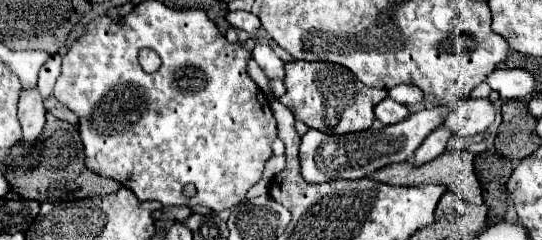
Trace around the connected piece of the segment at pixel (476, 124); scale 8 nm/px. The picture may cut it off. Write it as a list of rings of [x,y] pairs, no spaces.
[[[489,98],[479,100],[459,100],[455,104],[447,104],[451,114],[447,118],[447,126],[457,136],[475,136],[485,132],[495,120],[495,108]]]

